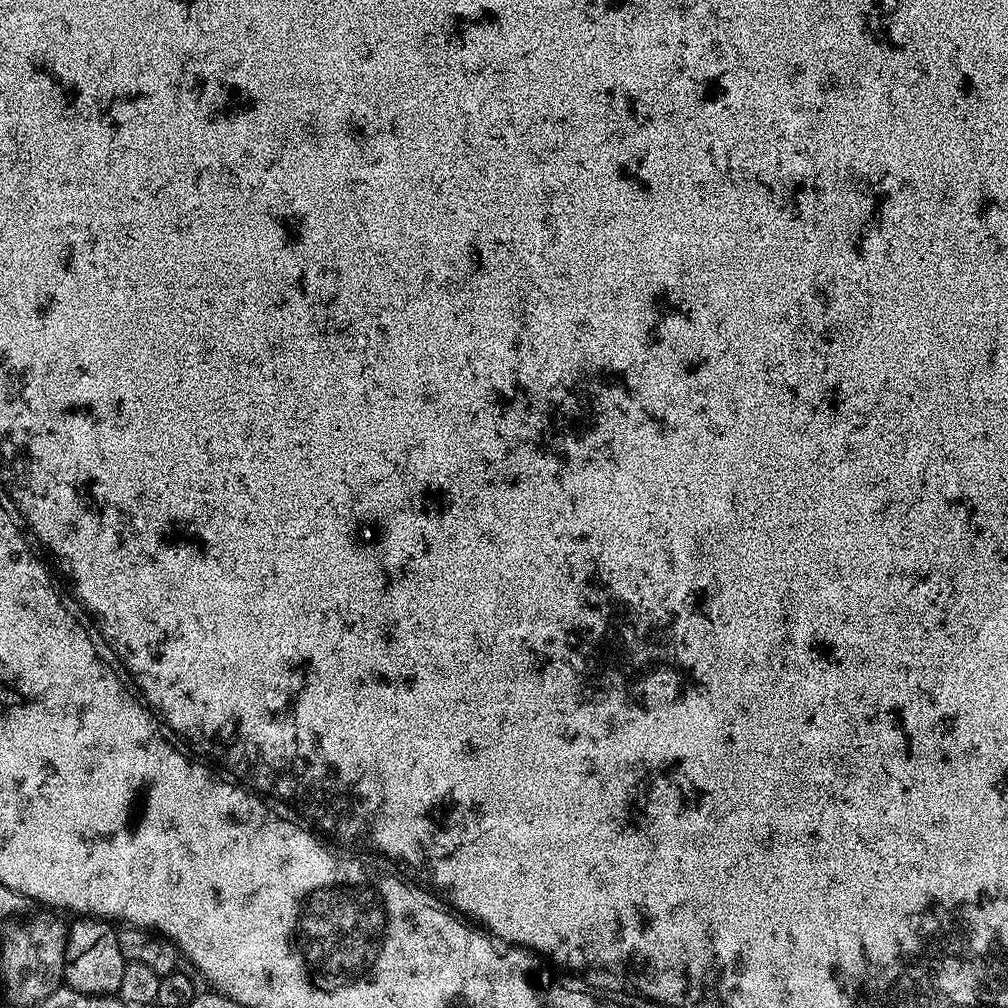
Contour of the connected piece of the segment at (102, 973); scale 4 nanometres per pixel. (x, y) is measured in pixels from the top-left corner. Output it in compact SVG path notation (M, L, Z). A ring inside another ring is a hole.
M76 918L66 928L64 941L64 979L69 988L91 996L111 996L119 993L122 986L122 970L126 963L122 950L118 946L117 929L103 918Z

